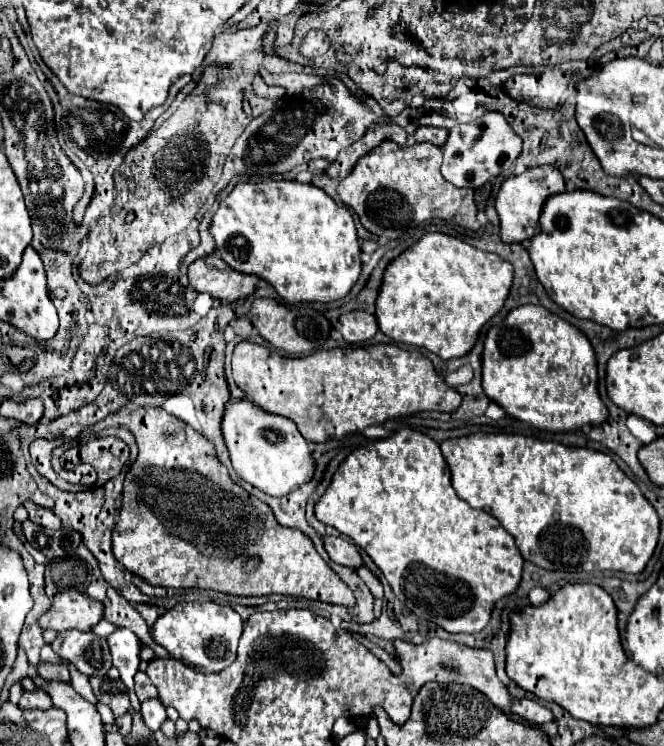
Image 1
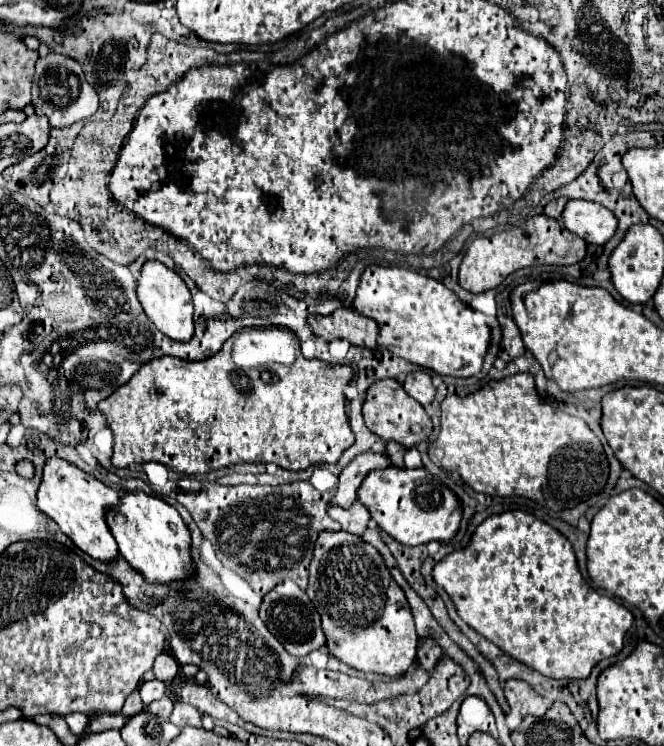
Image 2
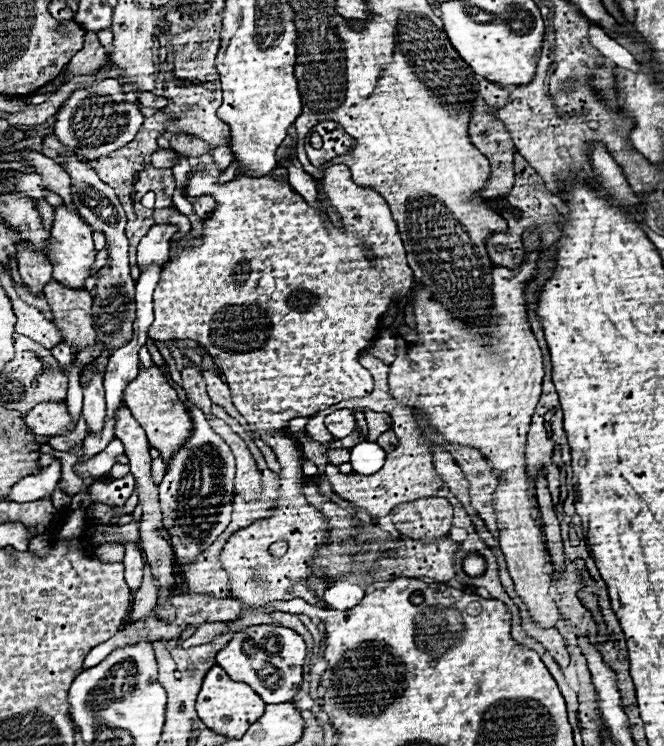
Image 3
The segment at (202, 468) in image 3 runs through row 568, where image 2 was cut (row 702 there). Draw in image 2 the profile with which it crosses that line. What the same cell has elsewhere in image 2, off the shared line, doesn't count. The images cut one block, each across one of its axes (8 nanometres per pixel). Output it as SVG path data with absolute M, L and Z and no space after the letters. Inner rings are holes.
M176 702L174 704L174 712L170 716L170 722L174 726L180 726L180 728L186 728L186 726L192 726L192 728L200 728L200 718L202 714L194 708L194 706L188 706L184 702Z

